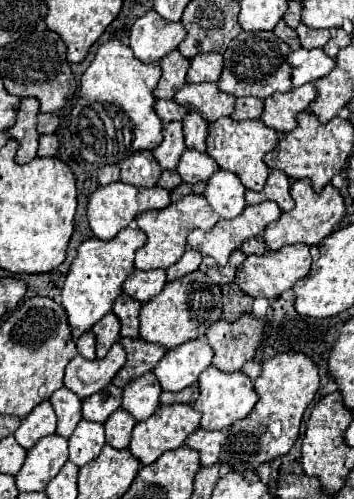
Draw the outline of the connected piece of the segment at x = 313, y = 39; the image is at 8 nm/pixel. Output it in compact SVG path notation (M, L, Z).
M298 24L296 34L302 48L322 48L326 40L330 40L328 30L312 30L312 28L306 28L306 24Z

